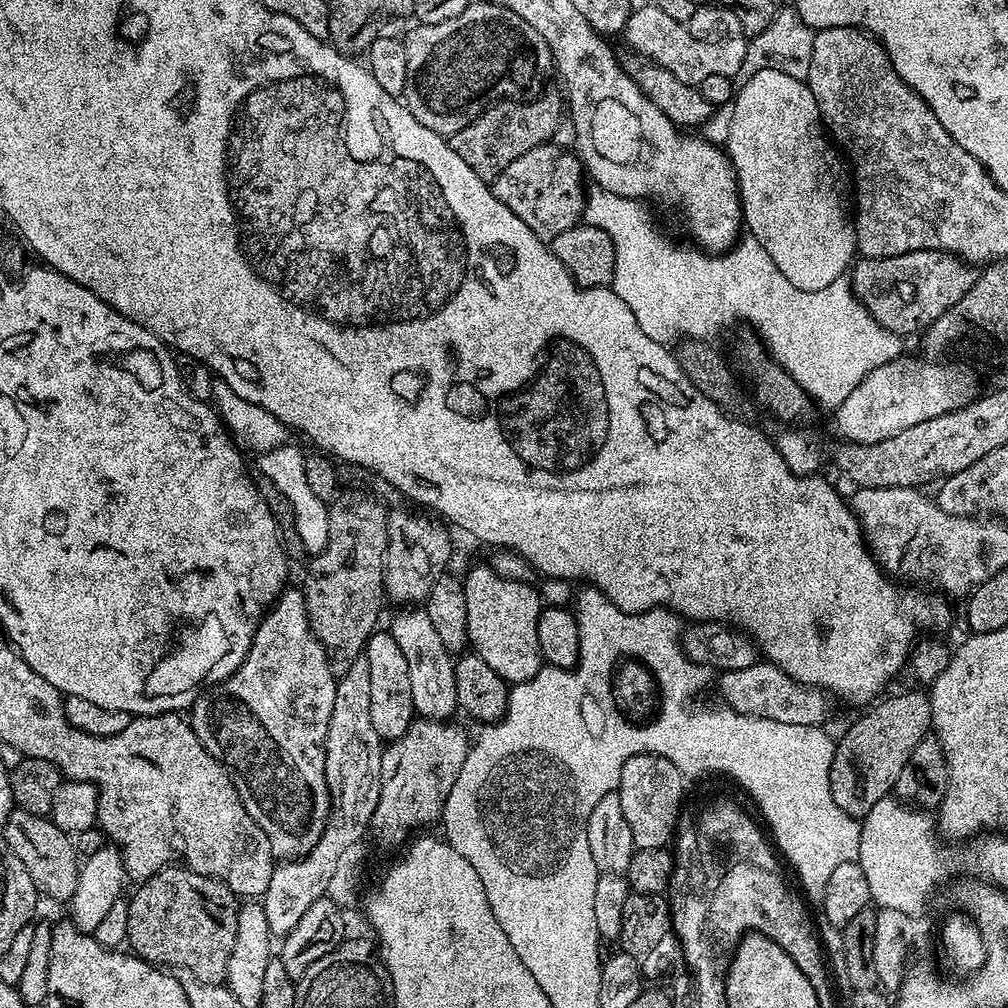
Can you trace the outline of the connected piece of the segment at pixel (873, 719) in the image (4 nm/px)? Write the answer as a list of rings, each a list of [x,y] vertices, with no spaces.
[[[904,692],[901,696],[892,696],[885,704],[876,702],[867,709],[868,716],[860,716],[844,732],[841,740],[834,744],[834,758],[830,762],[830,794],[834,802],[838,802],[838,810],[848,816],[862,818],[884,796],[895,789],[898,774],[902,774],[902,766],[910,762],[910,754],[914,754],[914,746],[929,735],[932,727],[932,711],[927,695],[921,692]]]

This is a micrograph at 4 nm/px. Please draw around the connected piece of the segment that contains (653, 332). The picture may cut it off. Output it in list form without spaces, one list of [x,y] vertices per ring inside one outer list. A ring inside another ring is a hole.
[[[592,186],[587,189],[584,198],[584,215],[582,217],[583,223],[598,226],[598,230],[606,230],[606,234],[610,234],[610,242],[614,242],[614,278],[610,287],[613,292],[618,294],[618,298],[622,298],[622,302],[626,302],[626,306],[630,306],[630,314],[634,314],[634,318],[638,318],[638,326],[642,330],[642,334],[646,334],[646,338],[654,338],[654,342],[665,346],[672,346],[672,343],[675,345],[677,342],[685,340],[708,342],[711,336],[718,335],[723,328],[728,328],[731,324],[736,324],[741,320],[742,323],[749,324],[750,327],[757,328],[760,331],[761,337],[759,336],[759,339],[762,341],[768,355],[785,372],[790,373],[794,378],[794,382],[798,382],[798,386],[802,386],[802,390],[809,398],[819,407],[821,404],[822,407],[828,408],[828,410],[835,410],[839,404],[846,402],[846,398],[850,398],[850,390],[854,390],[854,386],[858,386],[858,382],[862,382],[862,378],[866,378],[866,374],[870,374],[870,370],[878,370],[878,366],[882,366],[886,362],[901,359],[903,352],[900,351],[903,350],[905,341],[882,327],[869,314],[866,306],[860,304],[859,298],[852,293],[852,281],[847,275],[840,276],[834,282],[830,282],[830,286],[826,286],[826,290],[814,290],[813,292],[798,290],[794,286],[790,286],[790,282],[786,282],[786,274],[782,274],[782,270],[778,270],[774,266],[774,262],[770,262],[770,254],[766,254],[766,250],[762,250],[760,243],[751,234],[738,239],[735,245],[726,252],[712,255],[703,250],[693,250],[694,252],[691,252],[682,244],[667,244],[660,237],[660,232],[656,229],[651,214],[648,213],[648,207],[649,205],[645,201],[610,194],[605,188]]]

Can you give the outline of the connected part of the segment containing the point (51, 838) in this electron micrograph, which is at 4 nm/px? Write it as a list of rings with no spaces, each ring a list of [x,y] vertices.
[[[14,810],[2,825],[2,835],[22,866],[26,866],[26,874],[30,874],[37,893],[44,895],[45,892],[52,900],[70,900],[78,885],[81,865],[76,860],[77,845],[69,833],[62,831],[48,816],[35,816],[29,812]]]

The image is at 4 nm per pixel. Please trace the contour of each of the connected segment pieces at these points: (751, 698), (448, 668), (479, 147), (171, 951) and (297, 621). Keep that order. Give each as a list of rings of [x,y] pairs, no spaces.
[[[757,662],[746,666],[746,670],[734,670],[727,673],[728,685],[724,688],[727,707],[733,708],[743,716],[757,716],[774,722],[786,722],[790,726],[823,725],[828,716],[829,697],[818,688],[799,684],[790,678],[781,668],[775,668],[767,662]]]
[[[420,606],[405,607],[393,618],[390,631],[406,658],[410,674],[410,698],[414,698],[415,715],[420,718],[448,720],[451,712],[458,708],[454,690],[454,656],[446,650],[446,646],[442,646],[427,611]]]
[[[548,92],[545,96],[540,96],[537,100],[529,98],[505,98],[499,102],[489,103],[480,115],[470,122],[458,134],[450,137],[450,143],[454,154],[478,174],[478,178],[486,181],[494,181],[510,162],[522,158],[522,154],[527,154],[529,150],[534,150],[534,146],[542,146],[553,139],[552,136],[560,128],[560,108],[562,112],[562,100],[554,93]]]
[[[165,866],[137,888],[128,904],[127,947],[141,960],[189,972],[202,984],[224,984],[240,913],[230,886],[183,866]]]
[[[285,587],[276,603],[265,611],[260,625],[256,628],[251,653],[247,656],[246,662],[232,675],[232,680],[228,681],[228,684],[223,688],[213,692],[212,698],[201,700],[200,704],[197,704],[196,713],[190,718],[194,734],[198,734],[202,746],[206,746],[206,750],[215,760],[219,760],[230,774],[230,778],[234,782],[246,810],[250,810],[250,818],[254,818],[254,822],[258,822],[258,826],[262,826],[266,838],[270,838],[273,857],[279,858],[281,861],[295,860],[305,856],[322,838],[324,827],[328,824],[328,813],[332,810],[332,795],[330,795],[326,786],[326,770],[324,769],[324,763],[326,762],[326,730],[330,722],[330,713],[334,710],[334,690],[338,679],[332,673],[332,666],[328,662],[328,651],[321,646],[316,635],[312,633],[312,627],[308,621],[308,611],[304,605],[304,593],[299,587],[292,587]]]

